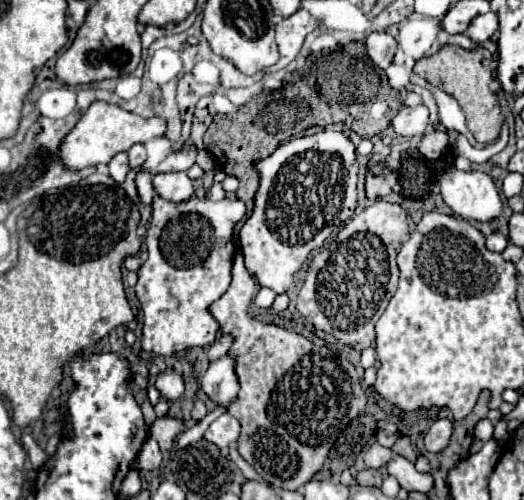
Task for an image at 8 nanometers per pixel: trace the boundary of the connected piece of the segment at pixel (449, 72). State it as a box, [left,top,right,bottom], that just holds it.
[414,45,504,145]

